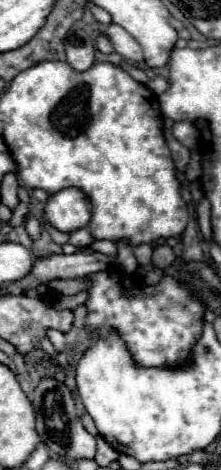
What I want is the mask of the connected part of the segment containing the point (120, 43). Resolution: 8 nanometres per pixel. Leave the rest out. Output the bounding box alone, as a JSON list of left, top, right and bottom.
[105,24,143,62]

